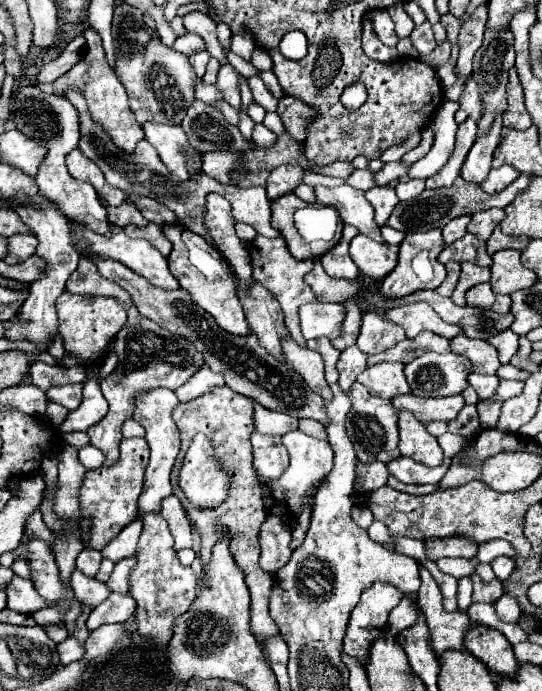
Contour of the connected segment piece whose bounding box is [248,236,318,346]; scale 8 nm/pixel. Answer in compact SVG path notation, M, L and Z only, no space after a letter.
M256 236L256 240L248 246L250 248L250 258L252 258L252 268L254 268L254 280L260 282L266 290L270 290L274 294L274 298L280 302L284 318L286 318L286 328L290 330L292 338L300 344L306 346L306 340L300 332L300 320L298 320L298 308L306 302L316 302L318 298L314 296L312 288L304 282L306 272L310 272L310 268L314 268L314 260L296 260L290 250L286 240L282 238L264 238L264 236Z

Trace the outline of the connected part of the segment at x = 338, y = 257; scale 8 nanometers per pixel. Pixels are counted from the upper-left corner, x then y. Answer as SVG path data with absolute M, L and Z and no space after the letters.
M340 240L338 248L332 248L330 252L326 252L326 256L322 256L320 262L322 262L326 274L330 274L332 278L346 278L346 280L358 278L358 268L348 254L346 240Z

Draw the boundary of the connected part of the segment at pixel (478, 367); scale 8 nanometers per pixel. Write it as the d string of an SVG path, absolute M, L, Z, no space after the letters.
M458 334L450 340L450 350L470 358L472 370L476 374L496 374L500 366L498 350L486 340L470 340L464 334Z

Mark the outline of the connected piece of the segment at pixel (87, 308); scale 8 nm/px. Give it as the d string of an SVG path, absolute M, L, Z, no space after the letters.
M64 292L56 300L56 312L58 312L58 322L60 322L58 330L62 336L64 350L68 354L78 356L84 368L94 368L104 362L110 342L116 338L118 330L126 324L124 308L114 298L104 298L104 296L76 296Z

